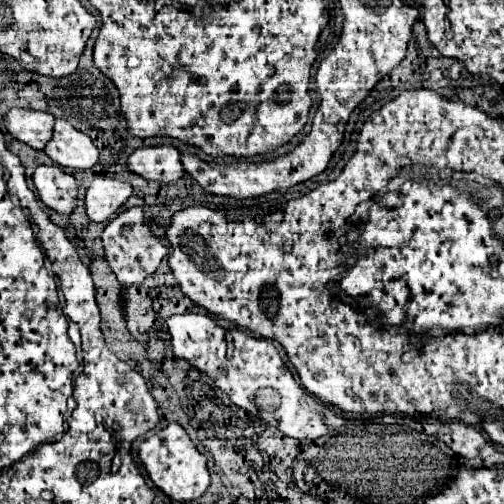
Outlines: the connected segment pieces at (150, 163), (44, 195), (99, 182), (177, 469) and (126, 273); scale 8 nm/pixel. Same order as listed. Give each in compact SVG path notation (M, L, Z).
M171 145L163 147L145 147L129 155L127 169L135 175L141 175L149 181L175 183L183 177L183 165L179 151Z
M41 165L33 173L33 183L39 191L41 201L61 213L61 215L71 215L73 209L77 207L79 201L79 185L73 175L65 173L61 167L53 165Z
M95 175L85 195L85 209L89 219L95 223L111 219L119 211L119 207L131 197L131 193L133 187L129 183Z
M169 423L165 429L157 431L149 439L139 445L139 457L151 477L151 481L171 499L175 501L195 501L199 499L211 479L207 471L207 457L197 451L193 441L189 439L187 431L179 423Z
M131 207L123 213L119 213L103 231L103 245L105 245L105 259L111 265L117 279L129 287L139 285L145 277L153 275L163 257L169 253L169 249L157 239L157 235L151 231L151 219L145 217L141 207Z

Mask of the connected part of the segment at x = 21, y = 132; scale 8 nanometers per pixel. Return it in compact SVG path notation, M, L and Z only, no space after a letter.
M11 109L7 113L7 131L25 145L43 151L53 137L55 117L33 109Z

